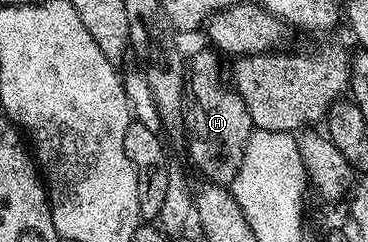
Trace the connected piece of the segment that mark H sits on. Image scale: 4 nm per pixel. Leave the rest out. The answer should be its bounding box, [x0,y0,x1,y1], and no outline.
[183,47,254,185]

